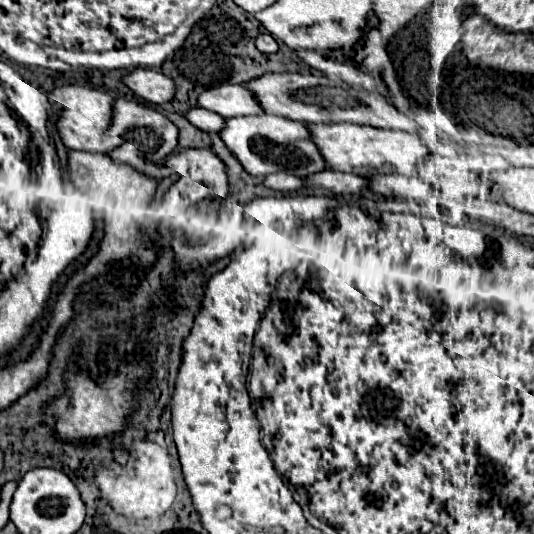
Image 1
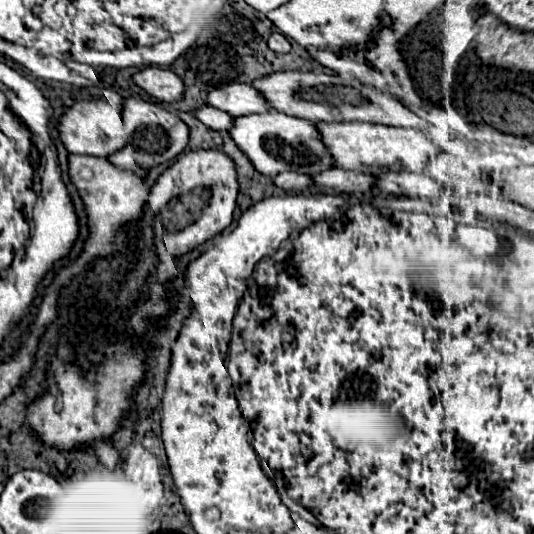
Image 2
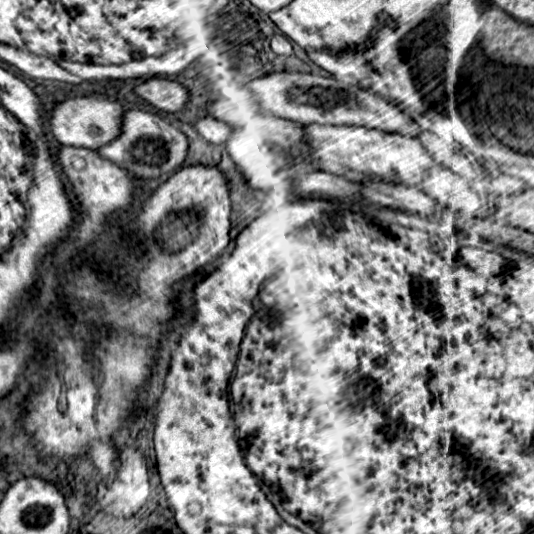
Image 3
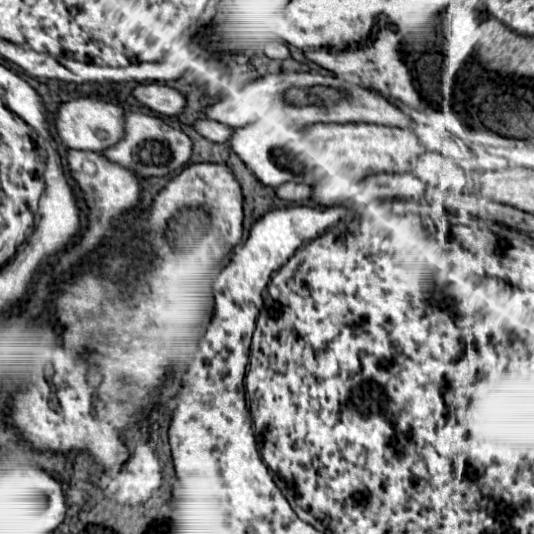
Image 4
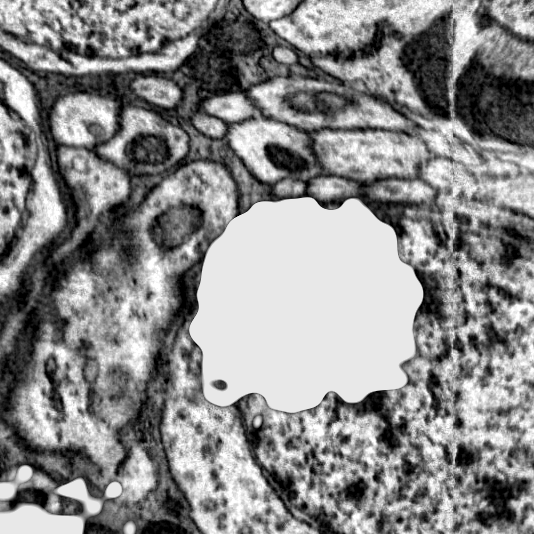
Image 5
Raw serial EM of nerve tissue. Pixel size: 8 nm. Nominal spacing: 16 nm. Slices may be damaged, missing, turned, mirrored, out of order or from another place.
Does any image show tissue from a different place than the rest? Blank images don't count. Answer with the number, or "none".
none

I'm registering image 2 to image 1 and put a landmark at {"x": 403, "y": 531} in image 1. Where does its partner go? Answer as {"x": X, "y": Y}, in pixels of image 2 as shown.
{"x": 381, "y": 516}

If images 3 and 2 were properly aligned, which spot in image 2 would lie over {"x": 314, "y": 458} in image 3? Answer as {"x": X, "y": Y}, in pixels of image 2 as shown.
{"x": 311, "y": 443}

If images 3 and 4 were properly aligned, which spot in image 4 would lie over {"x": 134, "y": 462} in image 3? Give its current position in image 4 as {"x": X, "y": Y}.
{"x": 144, "y": 454}

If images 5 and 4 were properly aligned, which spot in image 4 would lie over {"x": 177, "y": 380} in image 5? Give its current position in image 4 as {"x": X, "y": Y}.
{"x": 195, "y": 386}

